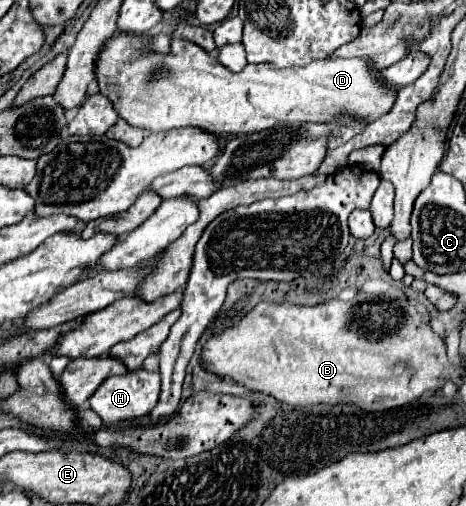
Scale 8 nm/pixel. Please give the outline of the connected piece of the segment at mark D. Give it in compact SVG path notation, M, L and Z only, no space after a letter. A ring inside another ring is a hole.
M118 32L108 40L106 48L102 48L100 52L100 60L96 64L96 78L100 82L100 94L104 94L116 108L118 116L124 118L128 124L136 126L136 128L148 128L150 132L166 132L172 128L186 128L186 126L194 126L194 128L202 128L214 136L230 136L230 134L254 134L254 132L262 132L272 128L274 124L282 122L282 124L292 124L292 122L332 122L338 116L362 116L362 120L376 120L378 116L382 116L386 110L390 110L394 106L396 96L390 96L390 92L382 92L382 88L378 88L378 84L374 84L374 74L368 68L368 64L364 64L364 60L358 58L350 58L350 60L324 60L324 62L310 62L308 66L294 66L294 68L276 68L272 64L248 64L242 72L232 74L228 68L224 68L214 56L210 56L208 52L202 52L202 48L198 48L196 44L190 44L186 40L172 40L172 50L166 56L158 56L156 52L146 52L146 56L142 56L142 44L146 44L148 36L118 36Z

